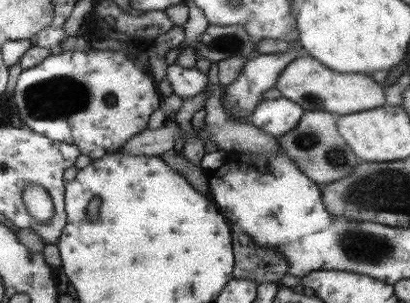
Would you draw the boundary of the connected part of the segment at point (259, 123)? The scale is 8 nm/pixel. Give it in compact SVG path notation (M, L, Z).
M284 97L263 100L247 117L246 122L252 123L266 134L280 138L297 127L304 112L302 105Z

